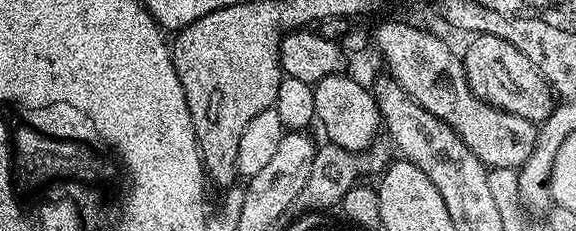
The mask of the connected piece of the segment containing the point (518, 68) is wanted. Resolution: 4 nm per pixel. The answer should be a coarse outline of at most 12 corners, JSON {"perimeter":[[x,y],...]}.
{"perimeter":[[476,36],[463,66],[473,95],[542,123],[557,101],[505,39]]}

